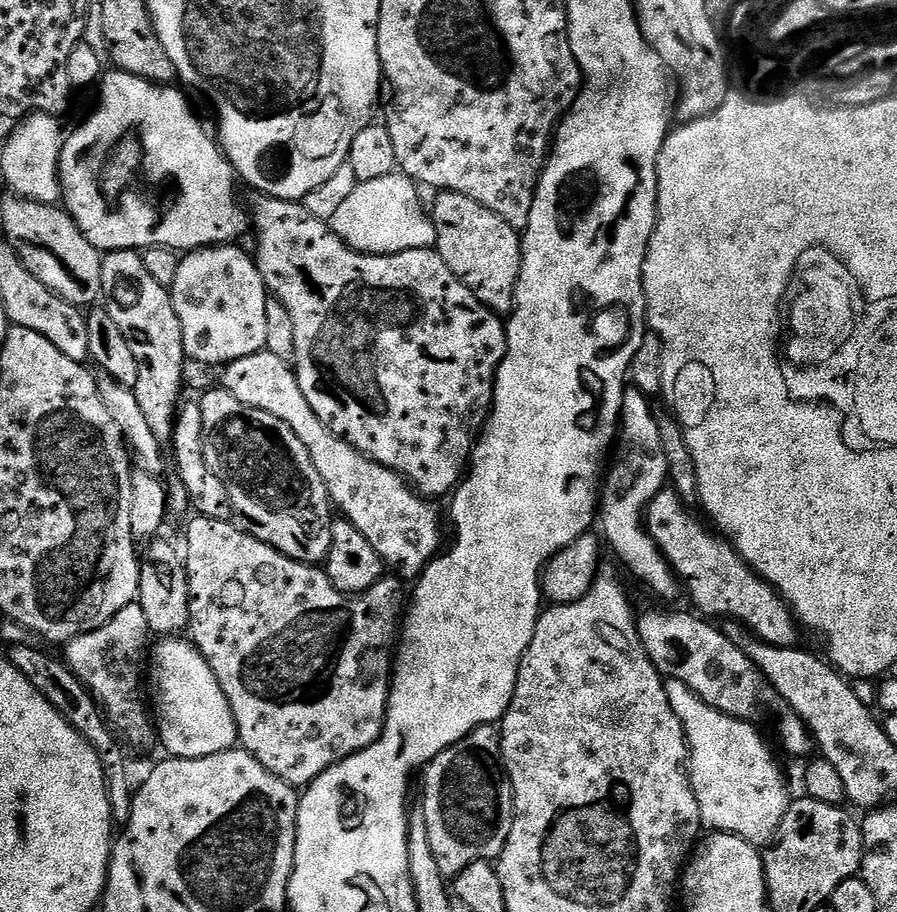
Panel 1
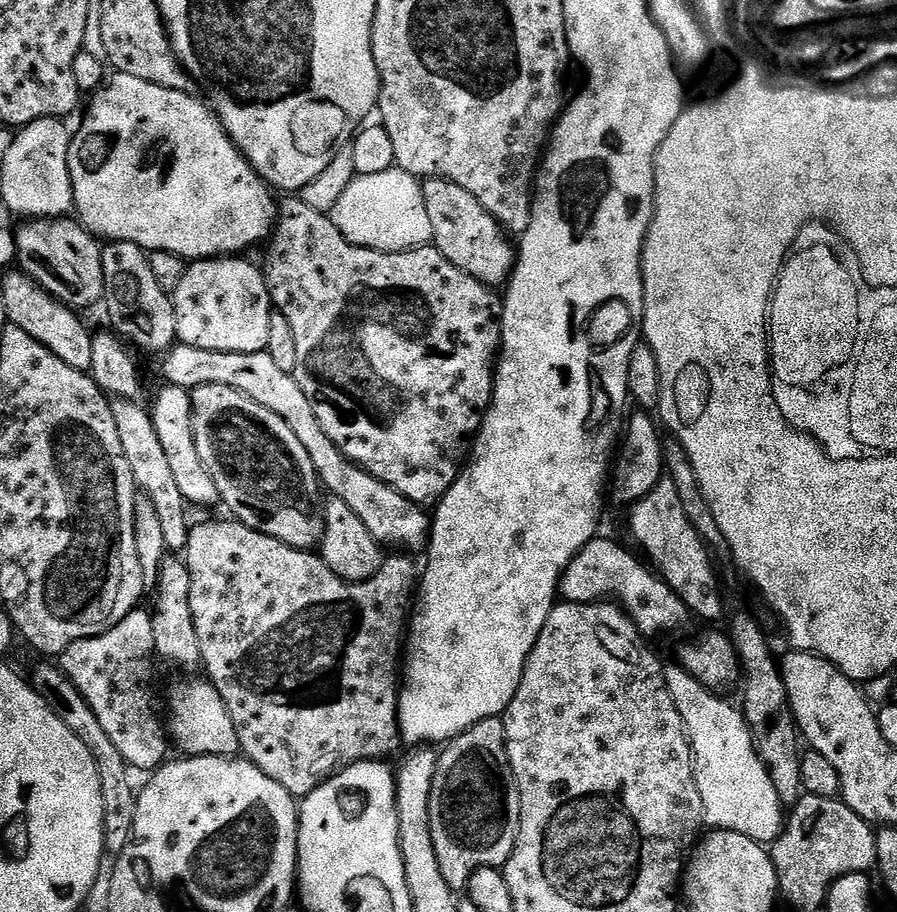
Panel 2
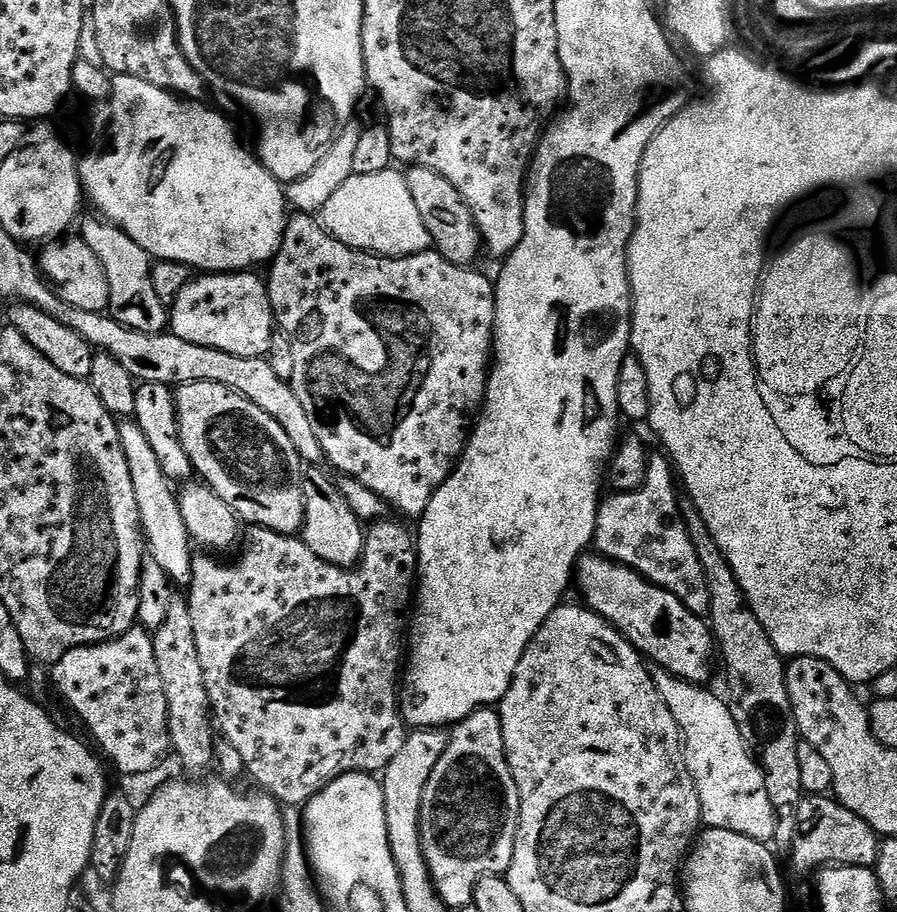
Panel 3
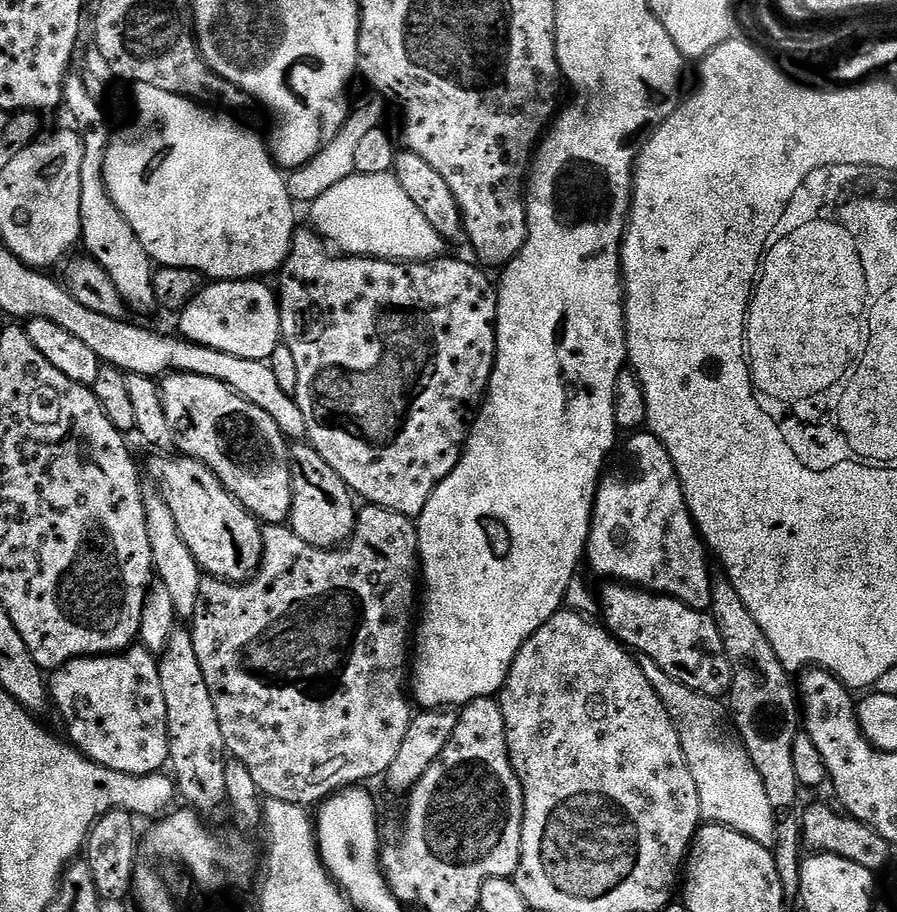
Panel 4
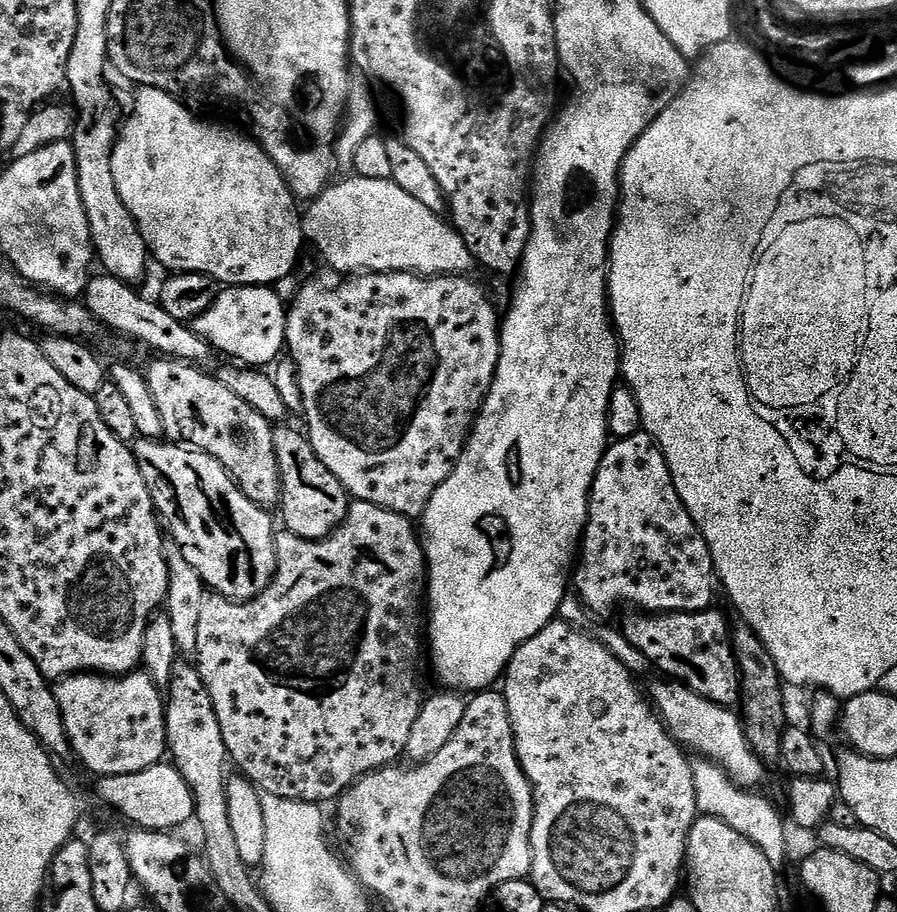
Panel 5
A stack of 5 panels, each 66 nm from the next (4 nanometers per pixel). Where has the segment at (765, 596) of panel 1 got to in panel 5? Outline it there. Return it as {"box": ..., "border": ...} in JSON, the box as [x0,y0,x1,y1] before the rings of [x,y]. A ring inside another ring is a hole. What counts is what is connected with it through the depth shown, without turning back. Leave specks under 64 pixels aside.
{"box":[574,431,714,614],"border":[[[639,431],[630,434],[630,438],[622,438],[609,443],[604,449],[604,457],[596,471],[596,477],[588,491],[588,521],[584,527],[584,535],[578,549],[578,559],[574,564],[574,592],[585,608],[599,614],[607,614],[621,600],[624,604],[633,604],[633,609],[643,610],[648,614],[657,612],[702,612],[713,603],[712,584],[714,588],[714,569],[712,555],[706,546],[706,538],[698,530],[694,518],[686,510],[686,506],[678,498],[678,490],[674,490],[674,482],[670,474],[670,466],[666,466],[666,458],[656,444],[656,439],[649,432]]]}

